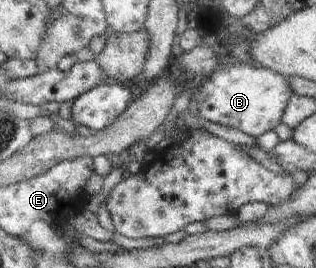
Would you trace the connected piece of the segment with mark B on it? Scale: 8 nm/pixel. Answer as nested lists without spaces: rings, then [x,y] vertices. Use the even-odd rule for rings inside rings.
[[[232,61],[230,67],[218,68],[216,72],[203,80],[201,86],[192,93],[189,101],[196,103],[199,116],[208,121],[209,124],[215,122],[221,126],[230,126],[244,132],[244,134],[248,134],[248,136],[256,138],[260,134],[276,128],[276,125],[280,123],[282,114],[284,114],[288,98],[292,95],[292,90],[288,88],[288,82],[286,82],[284,76],[246,63],[234,65]]]

